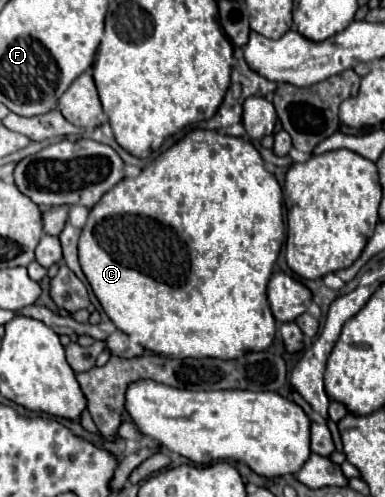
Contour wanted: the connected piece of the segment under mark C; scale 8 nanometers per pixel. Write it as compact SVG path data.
M194 129L190 131L180 143L168 149L162 157L158 157L152 165L142 169L138 177L122 179L116 183L92 209L88 221L82 229L78 241L80 253L80 267L98 297L102 309L110 317L110 321L130 337L130 341L140 343L144 349L156 355L172 355L178 359L202 359L202 357L216 357L216 359L238 359L250 351L264 351L272 345L276 333L276 321L272 317L268 299L266 299L266 285L272 275L276 257L280 253L284 241L284 213L282 213L282 187L264 169L264 161L256 147L244 139L220 135L218 131L204 131Z

